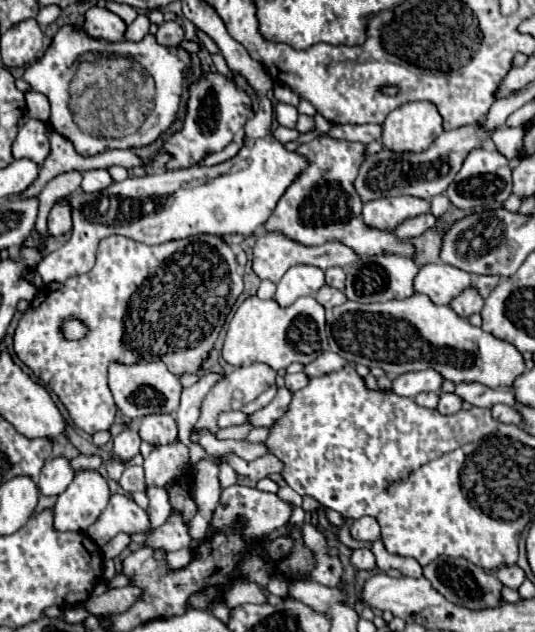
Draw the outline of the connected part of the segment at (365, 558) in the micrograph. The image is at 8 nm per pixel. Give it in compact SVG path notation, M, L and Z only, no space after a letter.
M355 549L351 555L351 565L355 569L363 569L363 571L373 571L375 569L375 557L369 549Z

